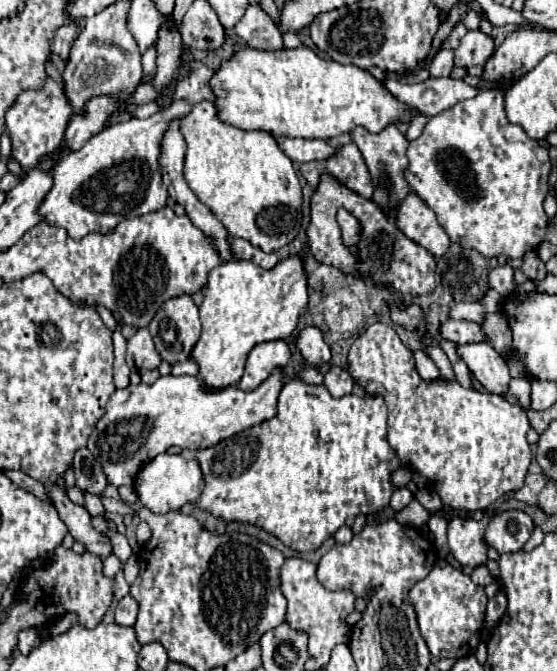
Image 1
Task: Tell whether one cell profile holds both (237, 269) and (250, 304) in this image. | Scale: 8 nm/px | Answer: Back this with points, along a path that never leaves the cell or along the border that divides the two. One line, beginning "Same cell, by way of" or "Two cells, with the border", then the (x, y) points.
Same cell, by way of (242, 289)

